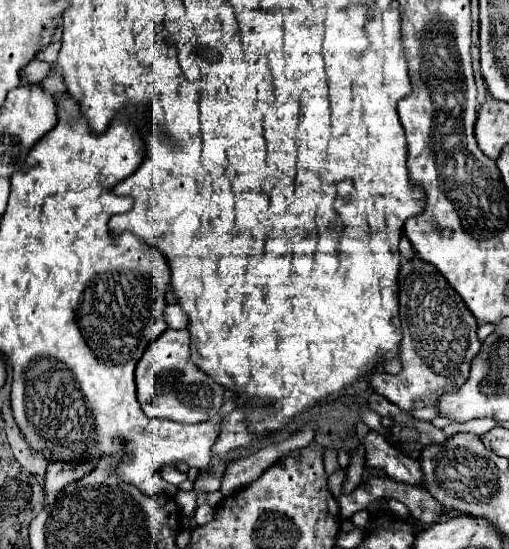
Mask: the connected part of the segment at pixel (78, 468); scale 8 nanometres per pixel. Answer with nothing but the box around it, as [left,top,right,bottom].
[46,462,94,496]

